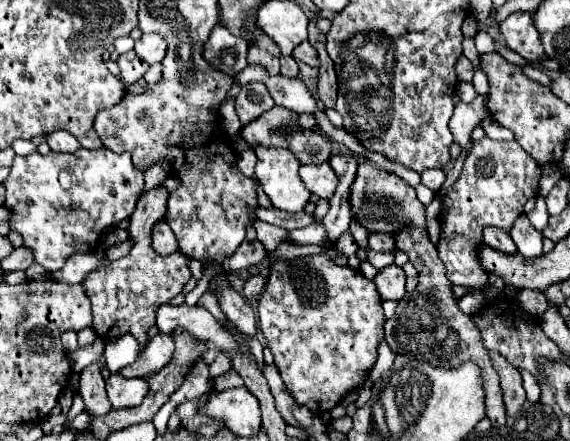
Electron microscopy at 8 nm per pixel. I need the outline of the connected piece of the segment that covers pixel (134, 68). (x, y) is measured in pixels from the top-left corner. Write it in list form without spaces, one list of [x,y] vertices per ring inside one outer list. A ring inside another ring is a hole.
[[[126,52],[118,58],[118,66],[120,66],[120,80],[124,86],[134,84],[136,80],[140,80],[144,76],[144,72],[148,70],[148,64],[142,62],[136,52]]]

